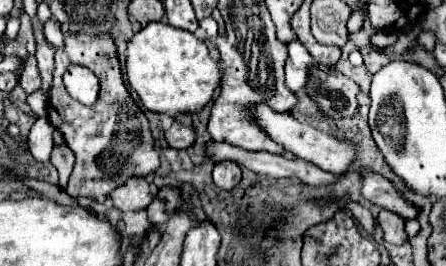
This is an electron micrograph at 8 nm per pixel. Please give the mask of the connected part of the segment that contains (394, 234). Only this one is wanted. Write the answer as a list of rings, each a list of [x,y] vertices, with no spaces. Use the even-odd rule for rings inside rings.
[[[383,209],[379,213],[379,217],[377,217],[377,223],[381,225],[381,229],[385,233],[385,241],[395,243],[395,245],[401,245],[407,239],[407,235],[403,231],[403,219],[399,215],[389,213],[389,211]]]

